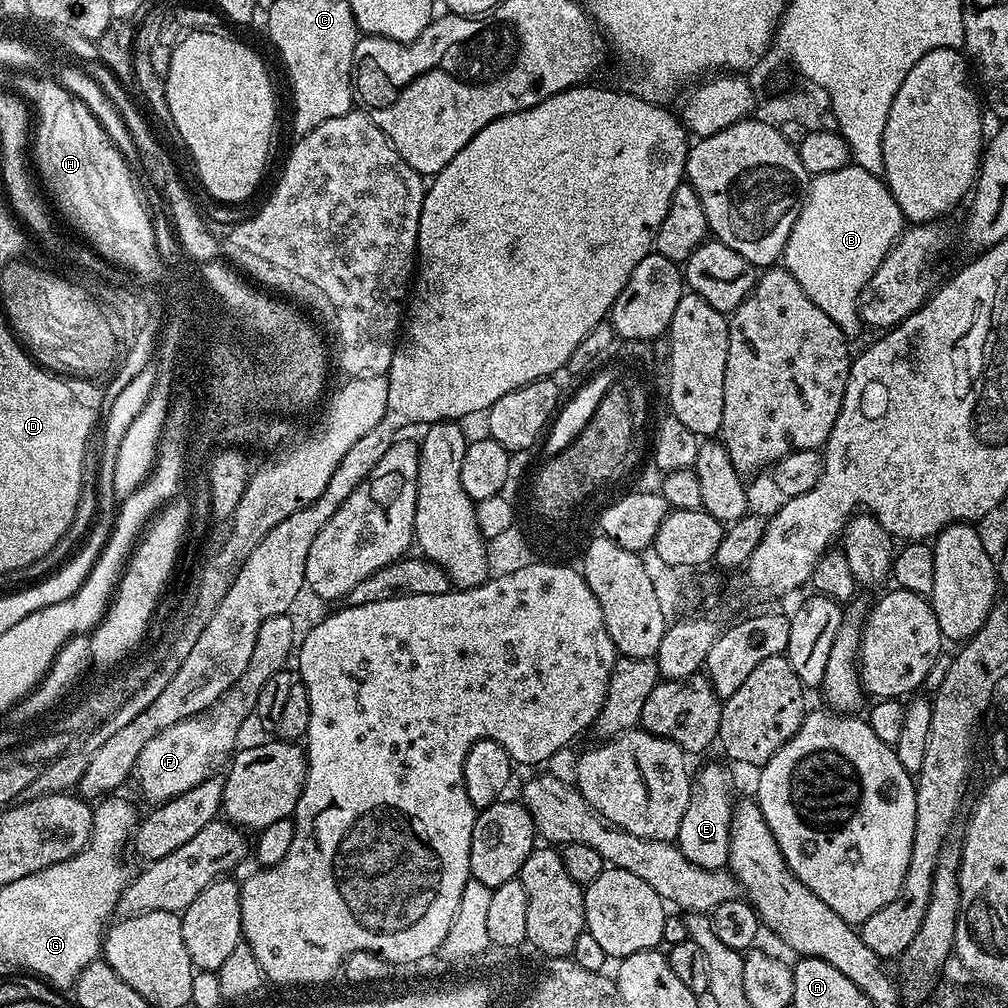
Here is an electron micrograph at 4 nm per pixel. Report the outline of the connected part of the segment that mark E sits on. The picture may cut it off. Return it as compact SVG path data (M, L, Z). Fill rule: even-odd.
M708 764L700 773L695 773L690 802L686 806L686 814L682 814L682 826L678 826L674 841L682 854L686 854L690 862L694 862L694 866L702 866L706 870L728 868L734 799L732 800L732 772L727 768L729 765L724 764Z

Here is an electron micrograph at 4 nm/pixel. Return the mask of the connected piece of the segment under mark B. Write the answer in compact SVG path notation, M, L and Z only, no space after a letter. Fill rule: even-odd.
M849 162L842 170L830 170L830 174L811 177L808 191L804 197L804 205L800 208L798 222L794 222L794 230L790 230L788 245L784 247L782 257L783 267L787 268L798 284L822 310L822 314L830 317L844 335L852 338L859 328L862 328L860 318L860 295L870 282L874 270L882 266L886 254L900 239L906 221L898 202L890 194L887 184L881 177L870 174L870 170L862 170L856 164Z

